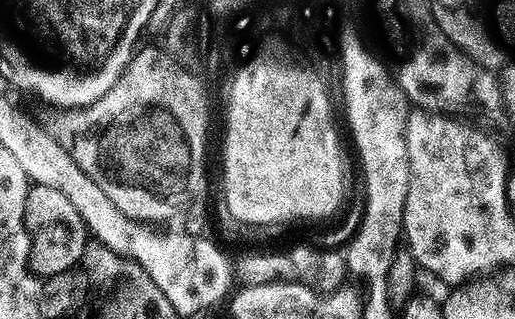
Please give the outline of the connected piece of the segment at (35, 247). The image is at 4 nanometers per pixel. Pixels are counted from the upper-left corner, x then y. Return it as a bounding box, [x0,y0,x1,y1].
[24,185,91,280]

